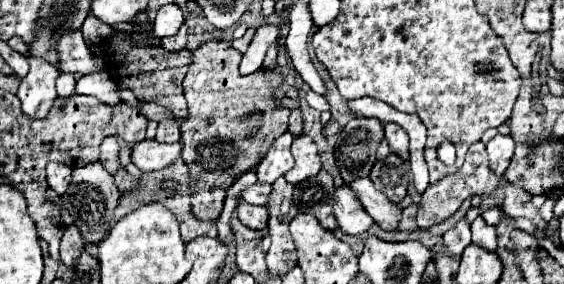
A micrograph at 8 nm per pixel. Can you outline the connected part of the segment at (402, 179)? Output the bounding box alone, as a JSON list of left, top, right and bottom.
[370,154,412,202]

